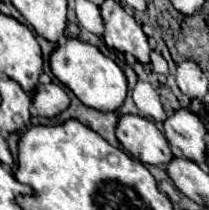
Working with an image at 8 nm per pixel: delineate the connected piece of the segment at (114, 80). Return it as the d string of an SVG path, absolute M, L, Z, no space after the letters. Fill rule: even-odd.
M68 38L66 44L58 46L52 52L50 68L52 68L54 76L64 86L68 86L84 106L90 106L90 108L102 110L102 112L116 112L124 104L126 92L128 92L128 80L126 80L124 72L116 66L116 62L106 58L92 44L80 42L76 38Z

